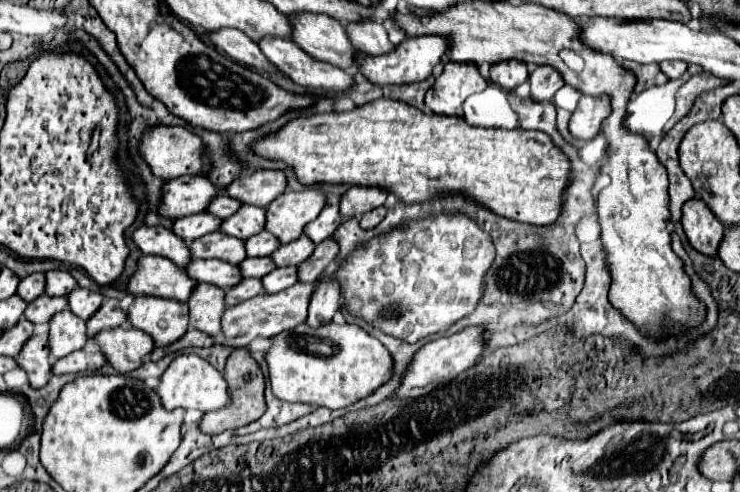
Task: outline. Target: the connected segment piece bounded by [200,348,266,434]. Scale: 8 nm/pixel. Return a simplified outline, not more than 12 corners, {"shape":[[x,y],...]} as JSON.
{"shape":[[236,348],[224,368],[232,402],[204,414],[200,430],[220,434],[266,412],[264,374]]}

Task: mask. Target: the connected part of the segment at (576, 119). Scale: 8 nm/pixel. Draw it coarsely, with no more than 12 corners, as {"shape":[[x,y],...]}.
{"shape":[[582,96],[570,118],[576,138],[592,140],[610,116],[610,96]]}

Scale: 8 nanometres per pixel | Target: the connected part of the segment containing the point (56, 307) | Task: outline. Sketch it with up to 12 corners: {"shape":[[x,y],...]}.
{"shape":[[40,296],[24,316],[46,324],[68,308],[68,298]]}

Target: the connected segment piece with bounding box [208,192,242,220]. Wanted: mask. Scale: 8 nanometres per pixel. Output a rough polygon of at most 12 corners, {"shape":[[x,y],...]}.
{"shape":[[224,192],[214,198],[208,212],[224,220],[242,204]]}

